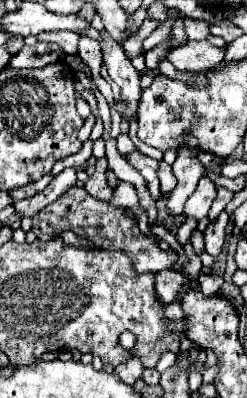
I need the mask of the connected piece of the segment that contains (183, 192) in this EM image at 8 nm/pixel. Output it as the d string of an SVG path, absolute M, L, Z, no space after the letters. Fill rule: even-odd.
M188 131L184 133L184 143L178 149L178 157L174 161L174 175L178 179L178 185L172 189L172 193L168 195L168 211L174 215L182 215L184 203L186 199L194 193L198 179L204 175L206 167L200 163L198 159L198 143L196 137Z

